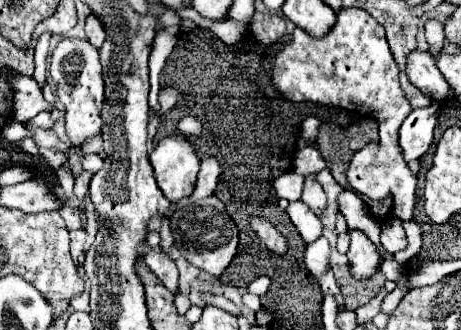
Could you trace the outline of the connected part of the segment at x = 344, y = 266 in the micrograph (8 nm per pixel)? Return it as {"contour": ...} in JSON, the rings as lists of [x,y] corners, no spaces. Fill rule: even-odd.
{"contour":[[[336,242],[335,246],[329,243],[331,246],[330,267],[341,288],[341,294],[345,296],[345,308],[357,310],[359,306],[367,304],[379,292],[386,278],[381,269],[378,269],[373,277],[365,280],[355,279],[349,272],[350,265],[347,256],[337,251]],[[335,262],[341,262],[341,264],[335,264]]]}

